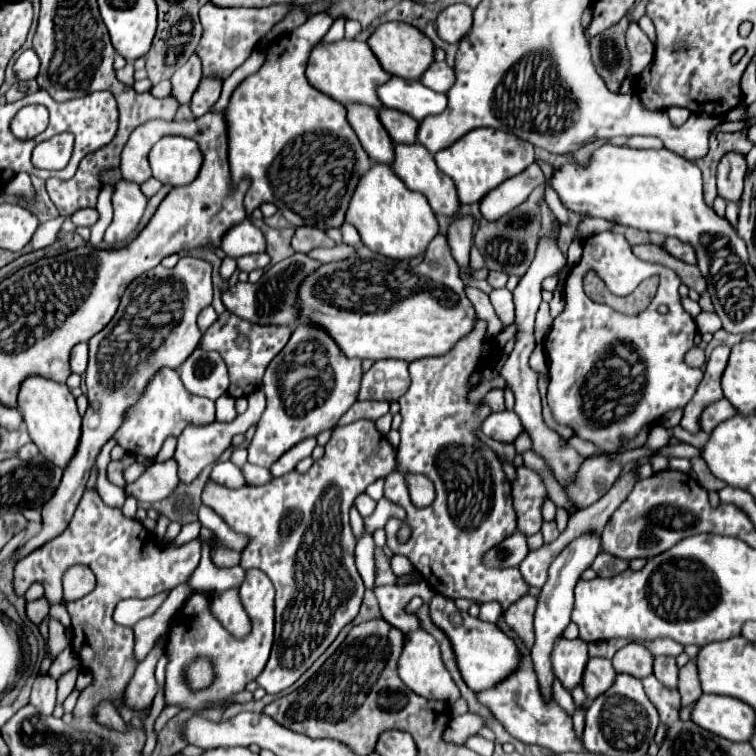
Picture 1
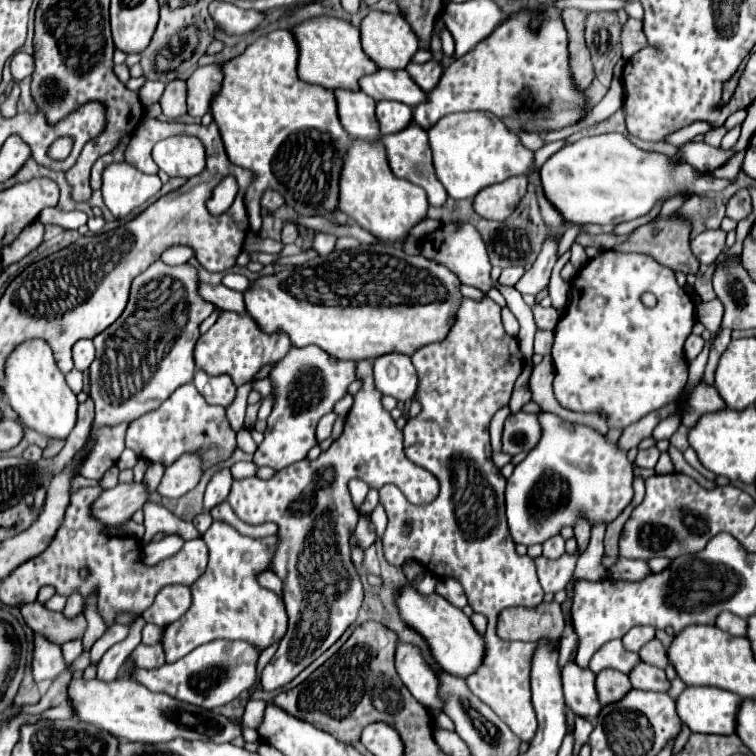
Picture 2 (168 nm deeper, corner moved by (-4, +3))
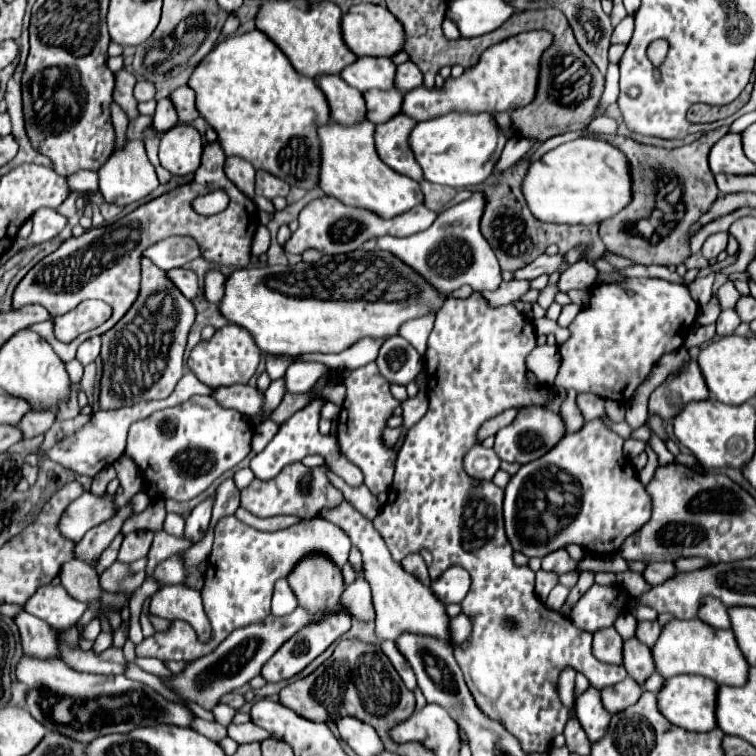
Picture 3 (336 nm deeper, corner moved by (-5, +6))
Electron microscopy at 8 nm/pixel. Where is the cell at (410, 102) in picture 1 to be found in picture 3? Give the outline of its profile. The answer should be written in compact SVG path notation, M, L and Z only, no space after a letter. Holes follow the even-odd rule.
M361 57L357 63L345 67L341 77L359 91L395 89L397 65L387 57Z

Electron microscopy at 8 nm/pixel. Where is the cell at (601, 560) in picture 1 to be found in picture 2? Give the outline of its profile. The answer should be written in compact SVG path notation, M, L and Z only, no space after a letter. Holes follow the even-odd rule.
M618 558L618 562L610 568L610 576L614 580L628 580L628 582L640 582L646 576L650 576L650 566L646 560L628 560Z

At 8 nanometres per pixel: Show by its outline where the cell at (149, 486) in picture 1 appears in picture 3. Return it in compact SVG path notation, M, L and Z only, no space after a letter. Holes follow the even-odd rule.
M85 491L67 507L67 511L61 517L59 529L67 539L79 541L91 527L101 525L103 521L115 515L117 515L115 495L111 493L95 495L91 491Z

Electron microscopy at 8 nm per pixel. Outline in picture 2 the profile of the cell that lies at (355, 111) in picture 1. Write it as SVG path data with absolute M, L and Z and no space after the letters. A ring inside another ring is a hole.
M334 90L340 124L352 138L362 138L368 142L378 140L378 122L374 118L376 102L364 92L354 90Z

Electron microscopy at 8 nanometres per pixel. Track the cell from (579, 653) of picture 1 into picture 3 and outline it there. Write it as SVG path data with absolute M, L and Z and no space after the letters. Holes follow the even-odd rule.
M589 687L587 691L575 695L575 707L577 707L577 719L581 727L585 729L589 741L599 741L605 735L605 729L609 725L609 711L605 711L599 691L595 687Z

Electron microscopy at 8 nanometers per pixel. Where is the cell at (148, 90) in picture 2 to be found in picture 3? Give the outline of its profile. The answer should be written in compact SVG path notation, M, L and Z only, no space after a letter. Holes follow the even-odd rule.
M141 79L137 85L135 85L135 99L137 101L149 101L155 97L155 85L151 81L145 81Z

